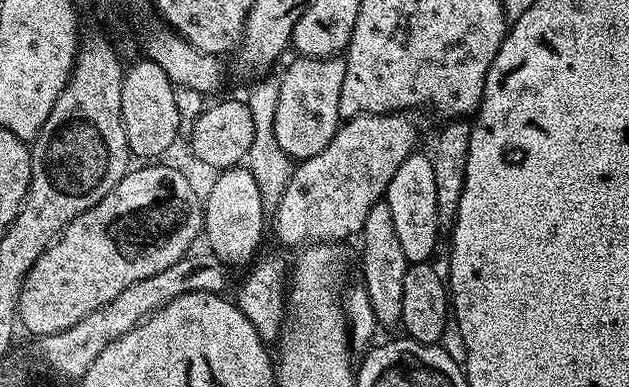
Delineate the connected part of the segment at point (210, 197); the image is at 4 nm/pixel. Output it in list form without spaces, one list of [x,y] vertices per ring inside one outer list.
[[[239,164],[233,166],[230,170],[223,170],[221,173],[217,175],[218,178],[214,183],[210,186],[210,191],[207,194],[204,194],[204,213],[202,216],[202,224],[204,227],[204,242],[206,238],[206,242],[208,245],[209,253],[214,254],[221,262],[225,262],[227,267],[234,268],[234,266],[242,266],[241,268],[246,268],[251,265],[255,261],[256,254],[254,252],[257,250],[258,245],[262,242],[262,214],[264,215],[264,207],[262,205],[262,201],[260,200],[260,192],[259,189],[256,188],[256,180],[252,180],[252,172],[247,170],[245,165]]]

